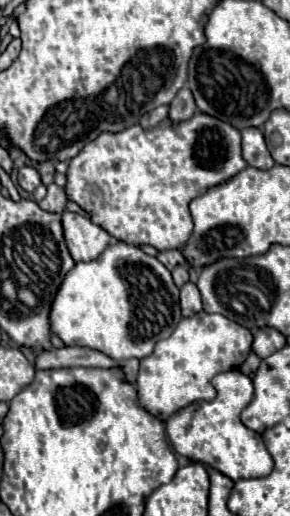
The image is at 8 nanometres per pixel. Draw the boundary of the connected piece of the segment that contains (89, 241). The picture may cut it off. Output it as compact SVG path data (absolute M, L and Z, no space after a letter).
M72 211L62 213L62 229L64 229L66 247L74 261L96 259L112 241L108 231L104 231L100 225Z

